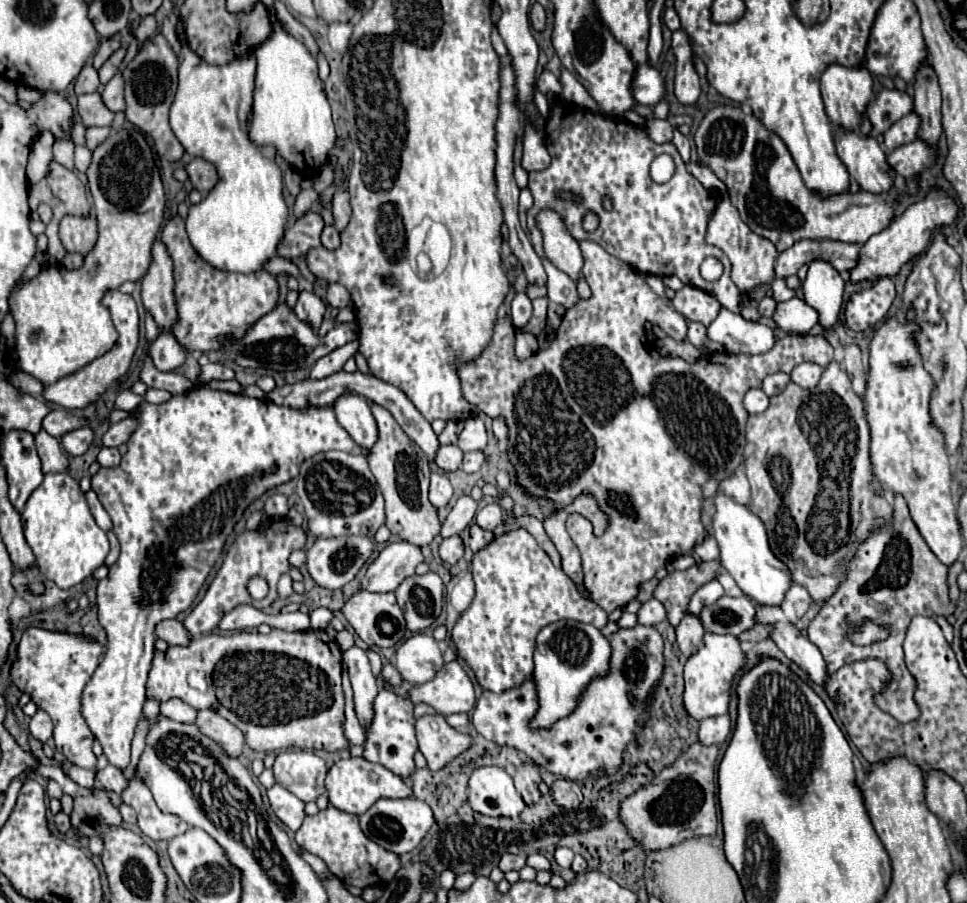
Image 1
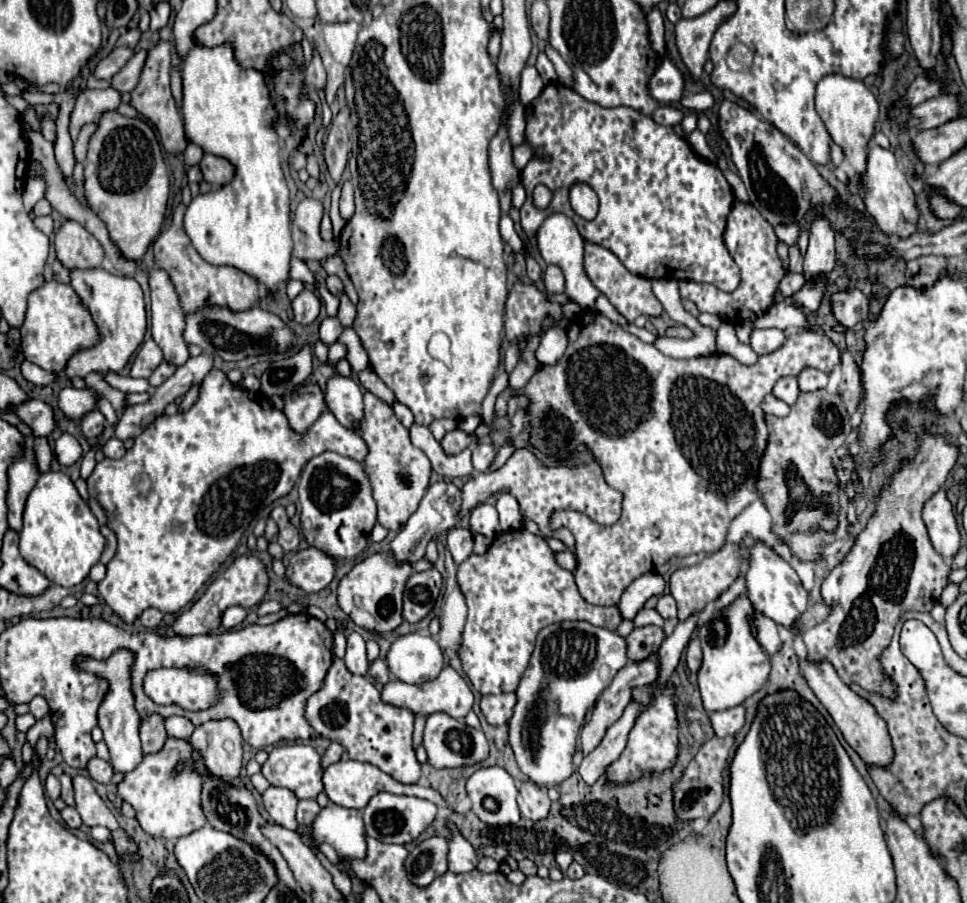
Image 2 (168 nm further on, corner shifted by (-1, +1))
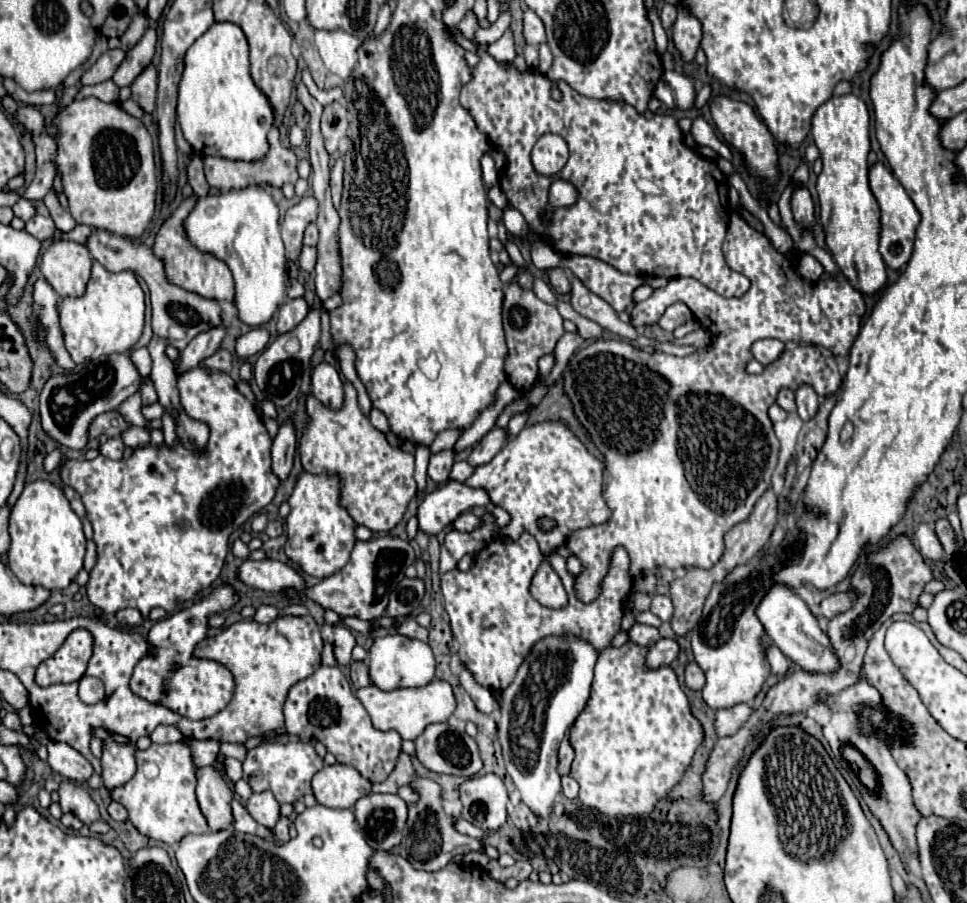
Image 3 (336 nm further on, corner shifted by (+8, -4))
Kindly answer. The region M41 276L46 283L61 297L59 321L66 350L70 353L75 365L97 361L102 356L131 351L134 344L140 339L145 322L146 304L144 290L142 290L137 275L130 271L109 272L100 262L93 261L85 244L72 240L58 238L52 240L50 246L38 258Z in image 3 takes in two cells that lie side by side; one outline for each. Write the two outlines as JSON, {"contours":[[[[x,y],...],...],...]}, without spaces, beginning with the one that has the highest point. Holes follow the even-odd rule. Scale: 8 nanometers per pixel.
{"contours":[[[[58,238],[38,258],[41,276],[61,299],[85,294],[93,258],[85,244]]],[[[93,261],[85,294],[61,299],[59,321],[66,350],[75,365],[97,361],[102,356],[131,351],[140,339],[145,322],[146,304],[137,275],[130,271],[109,272]]]]}

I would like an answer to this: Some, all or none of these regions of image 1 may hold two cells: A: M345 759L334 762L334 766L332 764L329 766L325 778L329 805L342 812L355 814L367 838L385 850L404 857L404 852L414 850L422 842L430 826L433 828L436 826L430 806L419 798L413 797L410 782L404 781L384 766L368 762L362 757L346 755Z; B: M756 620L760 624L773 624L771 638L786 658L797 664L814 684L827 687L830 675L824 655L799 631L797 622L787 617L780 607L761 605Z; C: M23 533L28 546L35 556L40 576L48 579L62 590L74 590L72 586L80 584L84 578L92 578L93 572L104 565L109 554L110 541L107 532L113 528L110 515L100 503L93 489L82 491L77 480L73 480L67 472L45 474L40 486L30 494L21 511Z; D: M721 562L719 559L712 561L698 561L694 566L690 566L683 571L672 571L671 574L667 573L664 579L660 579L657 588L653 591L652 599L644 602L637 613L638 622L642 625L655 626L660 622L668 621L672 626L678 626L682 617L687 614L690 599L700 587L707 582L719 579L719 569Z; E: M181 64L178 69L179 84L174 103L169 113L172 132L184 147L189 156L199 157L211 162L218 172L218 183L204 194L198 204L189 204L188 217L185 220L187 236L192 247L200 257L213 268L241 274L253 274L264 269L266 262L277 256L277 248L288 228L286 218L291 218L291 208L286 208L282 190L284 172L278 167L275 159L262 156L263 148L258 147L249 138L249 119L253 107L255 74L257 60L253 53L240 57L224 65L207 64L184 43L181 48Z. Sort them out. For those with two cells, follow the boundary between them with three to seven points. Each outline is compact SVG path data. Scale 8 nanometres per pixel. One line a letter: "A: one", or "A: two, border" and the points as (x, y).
A: two, border (412, 797), (381, 797), (358, 817)
B: one
C: two, border (84, 493), (83, 495), (91, 515), (106, 533)
D: two, border (653, 597), (664, 606), (667, 620)
E: one

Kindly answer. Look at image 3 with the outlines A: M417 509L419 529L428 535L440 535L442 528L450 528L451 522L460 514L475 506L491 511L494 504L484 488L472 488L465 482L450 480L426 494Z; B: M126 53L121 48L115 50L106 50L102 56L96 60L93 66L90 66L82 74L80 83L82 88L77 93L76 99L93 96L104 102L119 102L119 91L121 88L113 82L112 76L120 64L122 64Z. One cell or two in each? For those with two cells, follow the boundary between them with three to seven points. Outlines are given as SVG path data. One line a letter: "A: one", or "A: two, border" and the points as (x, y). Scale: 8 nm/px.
A: one
B: two, border (111, 79), (96, 83), (82, 85)

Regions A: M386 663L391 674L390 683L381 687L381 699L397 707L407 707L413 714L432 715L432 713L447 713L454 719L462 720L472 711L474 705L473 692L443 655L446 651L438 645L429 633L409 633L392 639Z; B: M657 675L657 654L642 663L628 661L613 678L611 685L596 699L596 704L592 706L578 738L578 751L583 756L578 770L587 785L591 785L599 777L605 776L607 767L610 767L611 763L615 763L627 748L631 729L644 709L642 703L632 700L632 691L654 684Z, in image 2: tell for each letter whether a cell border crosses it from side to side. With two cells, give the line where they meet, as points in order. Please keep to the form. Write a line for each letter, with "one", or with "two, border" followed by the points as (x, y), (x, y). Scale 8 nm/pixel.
A: two, border (446, 663), (434, 678), (420, 683), (404, 682), (393, 676), (391, 677)
B: two, border (632, 700), (623, 710), (621, 716), (606, 730), (597, 746), (583, 757)

